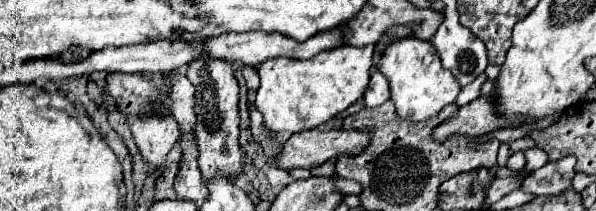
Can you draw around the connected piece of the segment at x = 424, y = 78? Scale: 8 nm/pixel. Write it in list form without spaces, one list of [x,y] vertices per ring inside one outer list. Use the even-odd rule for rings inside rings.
[[[404,37],[402,41],[392,43],[380,57],[378,69],[380,71],[376,71],[370,77],[368,89],[362,97],[366,107],[378,107],[386,103],[388,99],[392,99],[398,111],[398,117],[412,121],[412,123],[436,117],[442,107],[456,101],[462,89],[460,83],[454,79],[454,75],[440,65],[440,57],[436,55],[432,43],[420,41],[416,37]],[[388,83],[390,83],[390,89],[388,89]]]

